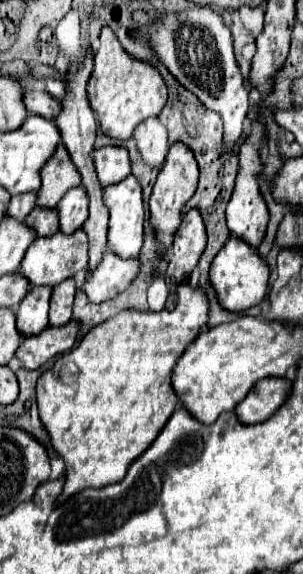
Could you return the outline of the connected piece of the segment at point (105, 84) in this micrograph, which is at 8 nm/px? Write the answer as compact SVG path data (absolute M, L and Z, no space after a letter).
M104 26L100 34L98 50L94 52L94 70L88 80L90 106L98 112L100 128L104 130L104 134L118 140L132 138L140 122L160 114L166 102L166 94L168 94L168 88L158 68L152 66L150 62L130 56L122 48L116 34L108 26Z

